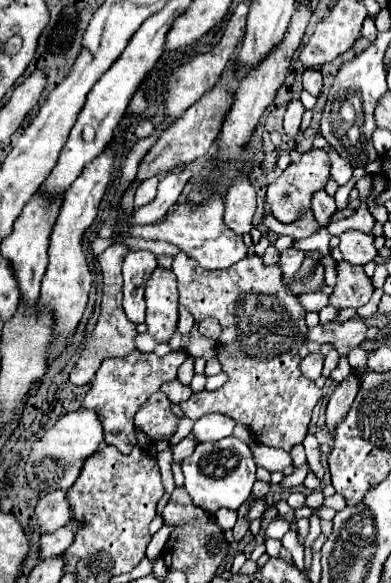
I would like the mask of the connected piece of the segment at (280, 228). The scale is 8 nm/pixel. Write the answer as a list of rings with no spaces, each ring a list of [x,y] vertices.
[[[307,210],[307,212],[305,212],[299,220],[295,220],[293,224],[281,224],[281,222],[275,220],[273,216],[265,216],[265,218],[263,218],[263,224],[265,224],[271,232],[275,232],[275,234],[285,234],[285,236],[291,236],[291,238],[295,238],[295,240],[307,238],[307,236],[319,232],[319,228],[321,228],[311,210]]]

